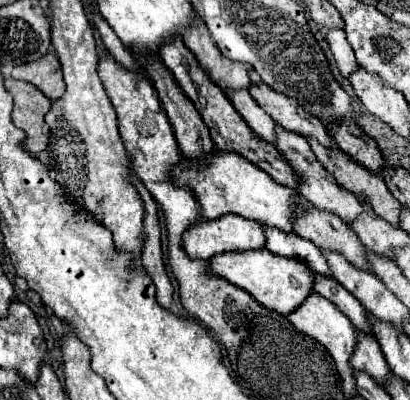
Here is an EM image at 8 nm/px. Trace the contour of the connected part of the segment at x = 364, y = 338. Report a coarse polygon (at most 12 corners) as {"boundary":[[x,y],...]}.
{"boundary":[[358,330],[350,356],[354,370],[368,372],[378,384],[390,368],[374,336]]}

